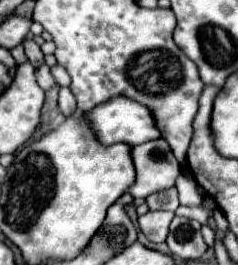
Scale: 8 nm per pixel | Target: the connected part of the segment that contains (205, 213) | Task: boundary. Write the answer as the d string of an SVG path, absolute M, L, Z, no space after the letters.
M209 197L209 203L204 202L202 206L198 207L180 206L180 208L176 210L176 214L178 214L178 216L194 218L194 220L198 220L200 224L206 224L206 220L209 220L216 208L214 204L213 199Z

